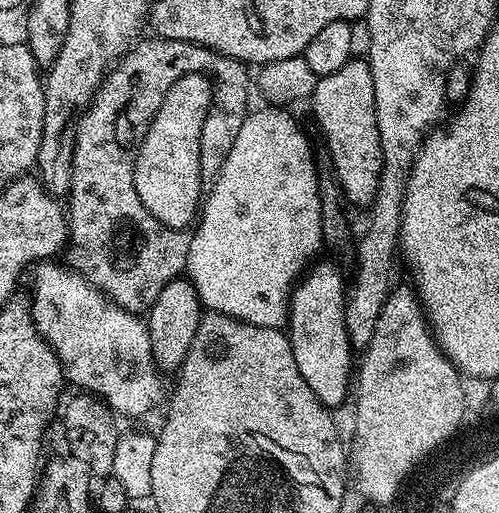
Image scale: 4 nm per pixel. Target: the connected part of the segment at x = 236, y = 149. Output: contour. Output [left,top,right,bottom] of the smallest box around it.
[185,104,323,330]

